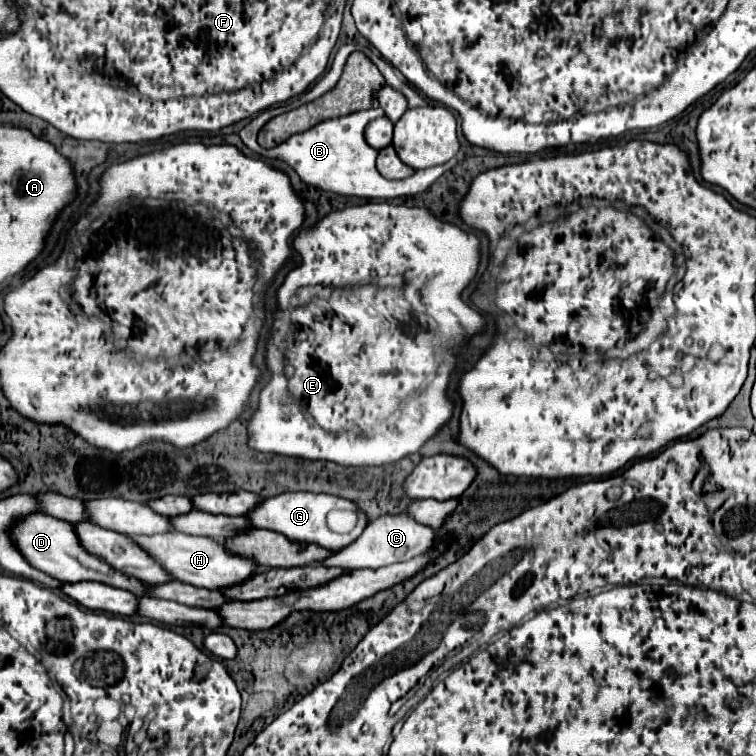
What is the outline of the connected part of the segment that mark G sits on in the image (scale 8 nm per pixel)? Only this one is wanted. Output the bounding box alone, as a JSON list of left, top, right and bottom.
[246,493,368,549]

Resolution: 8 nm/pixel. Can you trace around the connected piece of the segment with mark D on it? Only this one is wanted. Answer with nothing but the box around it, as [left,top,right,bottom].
[12,513,150,597]

